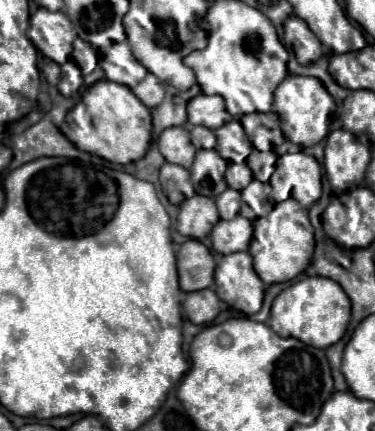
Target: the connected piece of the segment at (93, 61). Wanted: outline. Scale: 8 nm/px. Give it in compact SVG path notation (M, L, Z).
M80 38L74 40L74 54L72 54L72 58L74 58L74 62L78 64L78 68L82 70L84 76L90 74L96 68L96 64L98 64L96 50L92 46L84 44Z

